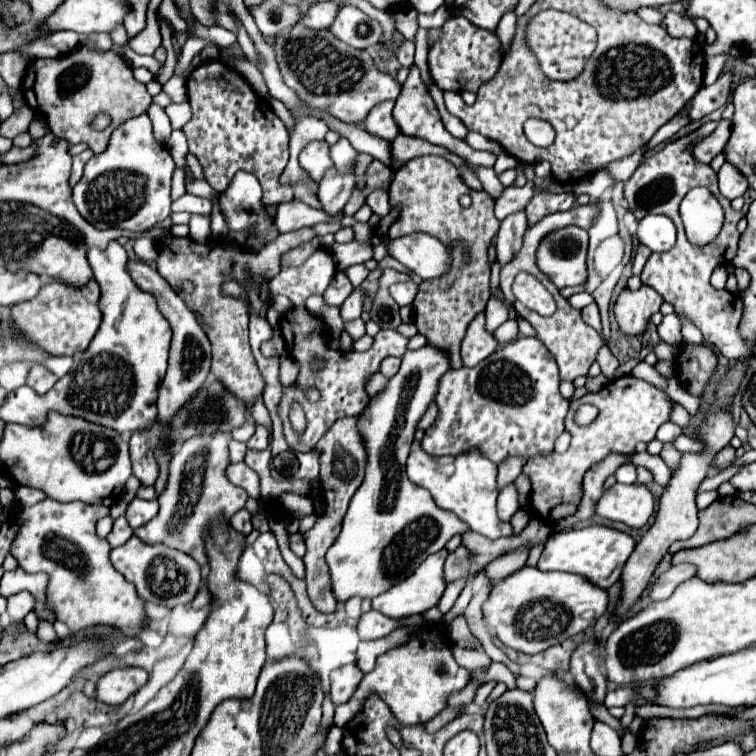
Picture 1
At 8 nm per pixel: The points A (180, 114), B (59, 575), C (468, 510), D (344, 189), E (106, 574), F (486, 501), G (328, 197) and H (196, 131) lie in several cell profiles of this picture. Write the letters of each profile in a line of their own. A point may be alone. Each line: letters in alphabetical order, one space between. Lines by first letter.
A
B E
C F
D G
H

